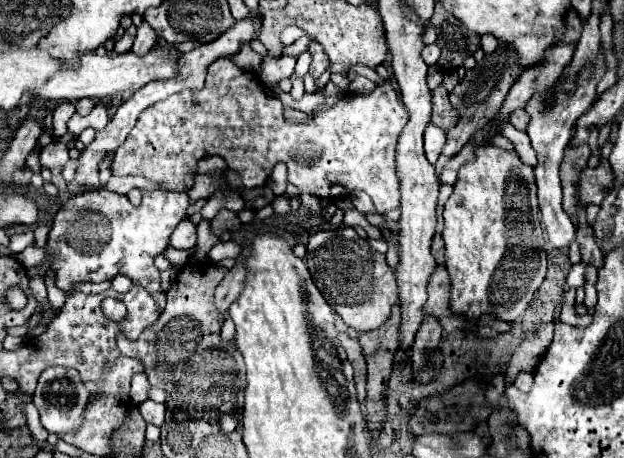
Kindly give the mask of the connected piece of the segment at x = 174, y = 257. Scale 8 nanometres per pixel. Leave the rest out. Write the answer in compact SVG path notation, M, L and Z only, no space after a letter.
M168 245L163 252L167 260L175 267L182 267L186 265L189 259L189 252L184 250L176 250L174 247Z

